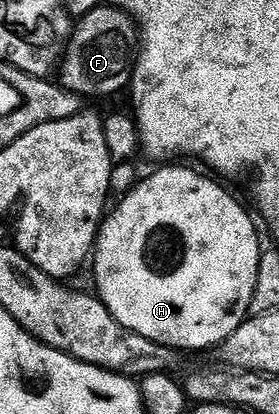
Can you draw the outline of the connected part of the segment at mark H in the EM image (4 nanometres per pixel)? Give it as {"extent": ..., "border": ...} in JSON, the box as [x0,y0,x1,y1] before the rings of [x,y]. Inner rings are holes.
{"extent":[93,165,259,351],"border":[[[163,165],[160,171],[152,173],[148,179],[143,179],[113,210],[104,218],[103,225],[99,229],[99,238],[95,240],[95,250],[93,252],[93,264],[95,263],[95,287],[97,298],[113,313],[113,317],[125,329],[137,333],[154,343],[175,351],[207,351],[210,347],[218,348],[227,340],[230,335],[240,325],[244,319],[248,318],[251,310],[251,298],[253,289],[257,285],[257,269],[259,268],[259,235],[255,232],[256,220],[252,212],[242,207],[229,192],[222,182],[214,178],[206,179],[203,175],[198,175],[195,171],[190,171],[187,165]]]}

